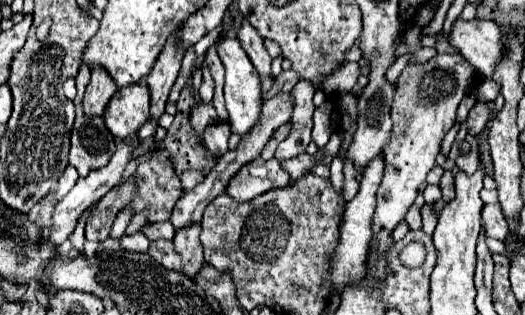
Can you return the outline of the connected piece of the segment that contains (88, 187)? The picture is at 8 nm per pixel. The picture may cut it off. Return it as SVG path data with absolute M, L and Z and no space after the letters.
M134 136L120 140L120 142L118 142L118 148L116 148L116 154L112 156L112 160L110 160L104 168L100 168L100 170L92 170L88 176L78 178L76 186L64 196L64 200L60 200L60 202L56 204L54 214L52 214L52 234L50 234L50 238L48 238L54 246L60 246L64 240L68 240L68 236L70 236L72 230L76 228L76 222L78 222L78 218L82 216L82 212L88 210L94 202L98 202L106 192L110 192L110 190L120 182L120 176L122 176L126 164L130 162L132 148L134 148L138 142L140 142L140 140L134 138Z

